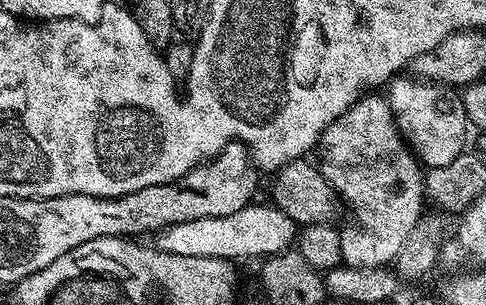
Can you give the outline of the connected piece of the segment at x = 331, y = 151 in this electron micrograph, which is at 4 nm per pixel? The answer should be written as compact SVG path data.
M382 94L359 96L353 106L344 110L340 118L333 120L322 131L316 145L317 169L340 197L341 203L346 203L354 211L354 221L340 232L342 264L348 268L385 268L393 265L408 234L412 234L412 226L416 226L418 219L424 215L423 165L411 152L410 145L402 139L389 99L385 95L378 95Z

